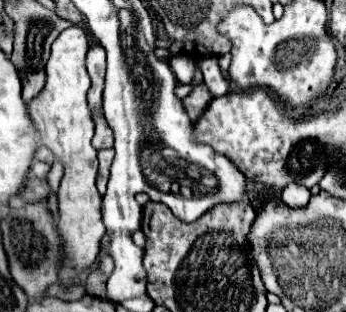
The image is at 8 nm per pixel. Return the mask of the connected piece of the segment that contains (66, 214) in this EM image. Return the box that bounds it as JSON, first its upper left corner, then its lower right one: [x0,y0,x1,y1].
[29,25,105,289]

